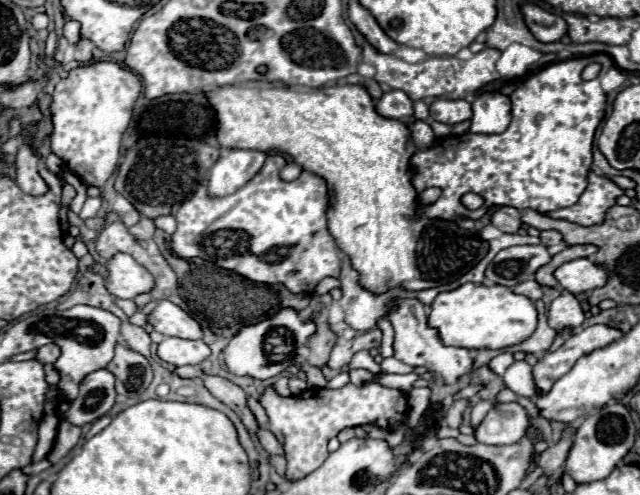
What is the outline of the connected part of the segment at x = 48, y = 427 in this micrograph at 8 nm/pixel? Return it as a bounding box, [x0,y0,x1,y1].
[36,415,58,459]

